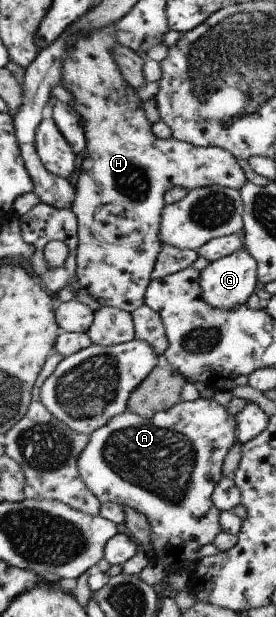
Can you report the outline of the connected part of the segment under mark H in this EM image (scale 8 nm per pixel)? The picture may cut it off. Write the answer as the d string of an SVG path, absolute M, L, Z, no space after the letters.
M116 23L94 29L86 36L72 35L67 40L66 56L61 62L60 84L73 96L70 106L81 118L86 139L76 192L70 205L78 225L77 279L81 288L86 289L102 307L116 307L132 314L145 304L145 292L152 280L151 272L162 250L160 223L166 205L166 191L176 187L191 191L212 185L240 191L248 180L236 157L222 147L197 147L155 135L151 129L153 124L143 109L144 102L138 97L136 89L126 82L113 59L113 48L117 44Z

